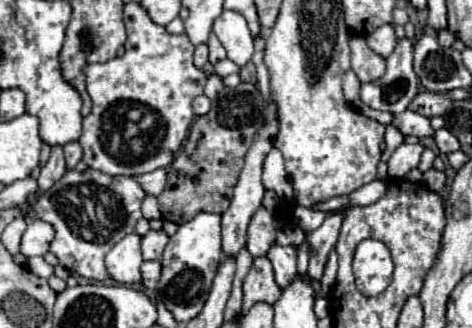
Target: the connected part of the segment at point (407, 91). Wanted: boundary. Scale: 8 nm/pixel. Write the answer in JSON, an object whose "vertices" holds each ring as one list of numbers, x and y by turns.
{"vertices":[[400,39,400,47,394,49,394,53,386,59,388,63,388,69,384,73,384,77,376,79,376,81,370,81,370,83,364,83,362,89,360,89,360,99,370,105,372,109,378,109,378,111,388,111,392,115,396,113,402,113,408,109,410,101,416,97,418,93,418,77,412,69,412,41,410,39]]}

